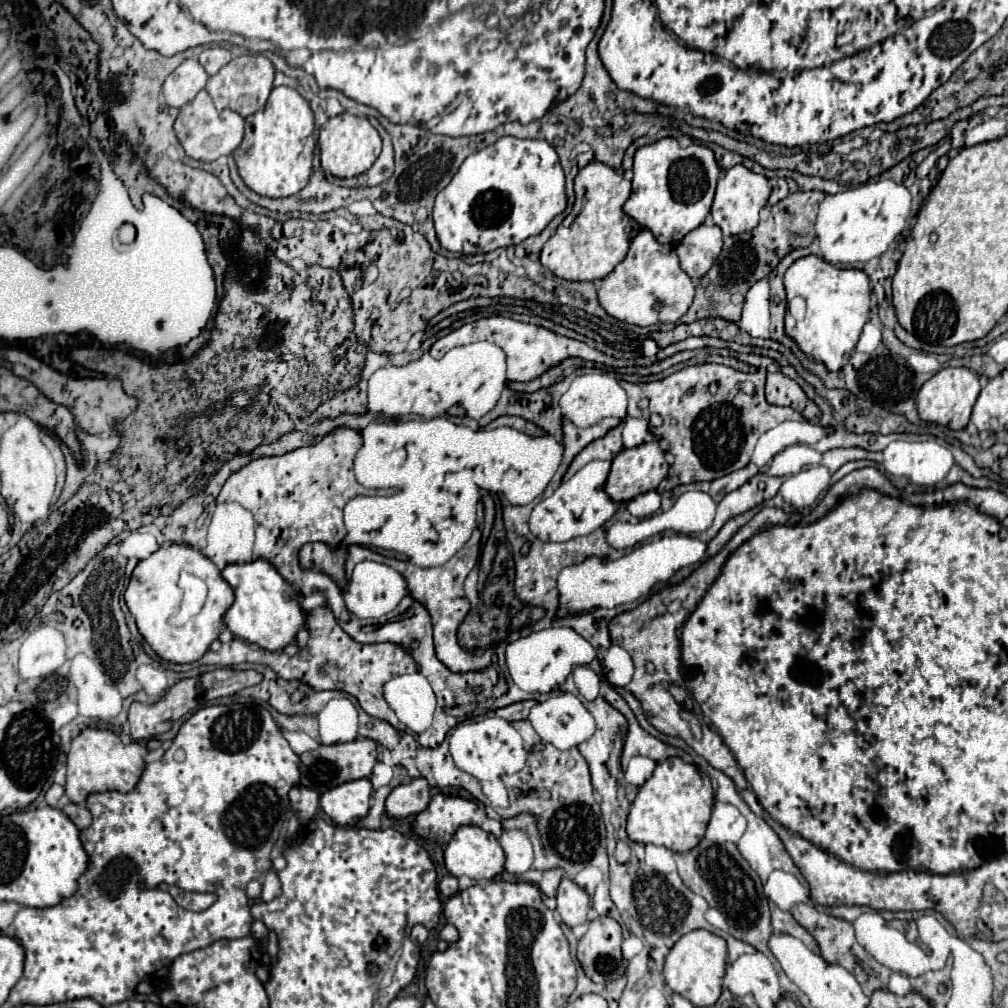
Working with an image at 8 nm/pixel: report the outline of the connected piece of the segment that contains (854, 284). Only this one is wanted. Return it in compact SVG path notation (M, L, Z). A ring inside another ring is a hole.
M808 255L790 265L790 269L784 275L784 287L786 287L788 297L800 295L806 299L806 317L802 321L796 321L790 313L786 313L786 319L784 319L786 335L796 341L796 345L806 353L806 357L810 357L812 361L824 363L828 371L840 371L848 363L848 359L858 343L864 323L870 319L870 279L868 279L868 275L860 269L838 269L816 255Z

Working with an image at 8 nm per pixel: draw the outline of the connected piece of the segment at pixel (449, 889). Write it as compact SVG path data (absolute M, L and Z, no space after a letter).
M446 875L446 877L442 877L442 881L440 881L438 889L440 889L440 893L442 893L442 895L452 897L452 895L458 891L458 879L456 879L456 877L452 877L452 875Z

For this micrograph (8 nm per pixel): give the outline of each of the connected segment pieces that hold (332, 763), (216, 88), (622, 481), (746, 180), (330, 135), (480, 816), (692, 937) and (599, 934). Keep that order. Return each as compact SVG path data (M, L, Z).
M354 739L350 743L340 745L320 745L314 751L300 755L300 785L314 789L316 793L326 793L332 787L338 787L342 783L354 781L354 779L366 779L372 773L372 767L378 757L378 745L372 739Z
M260 53L258 55L242 55L242 57L232 59L226 67L222 67L216 75L212 75L208 79L206 91L212 97L218 111L230 109L242 117L250 117L266 105L266 99L274 87L272 81L274 81L274 65L268 57L264 57Z
M650 441L650 443L642 443L638 447L632 447L632 449L622 449L614 457L612 471L608 475L604 489L616 503L626 503L630 499L634 499L636 495L656 489L666 475L668 475L668 463L664 459L664 451L660 449L658 441Z
M734 165L724 173L724 177L718 179L716 197L712 203L712 221L722 229L726 237L752 231L758 225L758 213L766 205L768 197L770 197L770 185L764 175L756 175L744 165Z
M342 113L330 117L319 130L318 147L322 157L322 169L334 177L356 177L372 167L382 151L382 139L366 117Z
M436 793L428 809L416 815L414 833L436 843L448 843L460 825L476 825L492 833L496 839L502 835L502 823L488 819L476 801L448 797L442 793Z
M706 929L690 931L678 939L664 963L666 985L686 997L694 1007L710 1007L722 993L722 977L726 971L726 941Z
M596 917L578 941L578 961L594 983L618 979L626 961L620 951L622 929L612 917Z

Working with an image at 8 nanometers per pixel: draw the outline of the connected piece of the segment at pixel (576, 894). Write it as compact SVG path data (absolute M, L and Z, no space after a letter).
M562 879L556 895L556 911L560 913L560 919L570 929L576 925L582 925L588 921L588 909L590 909L590 897L584 889L580 889L574 881Z

